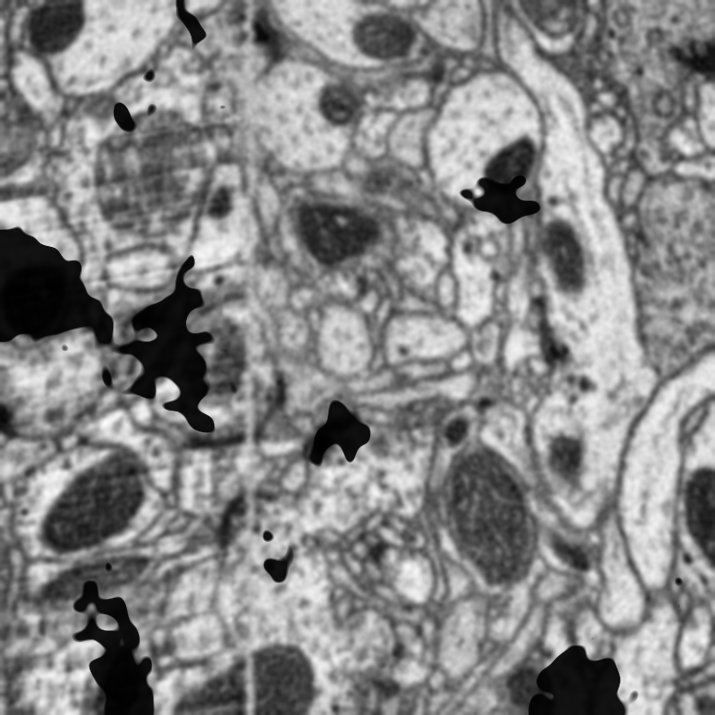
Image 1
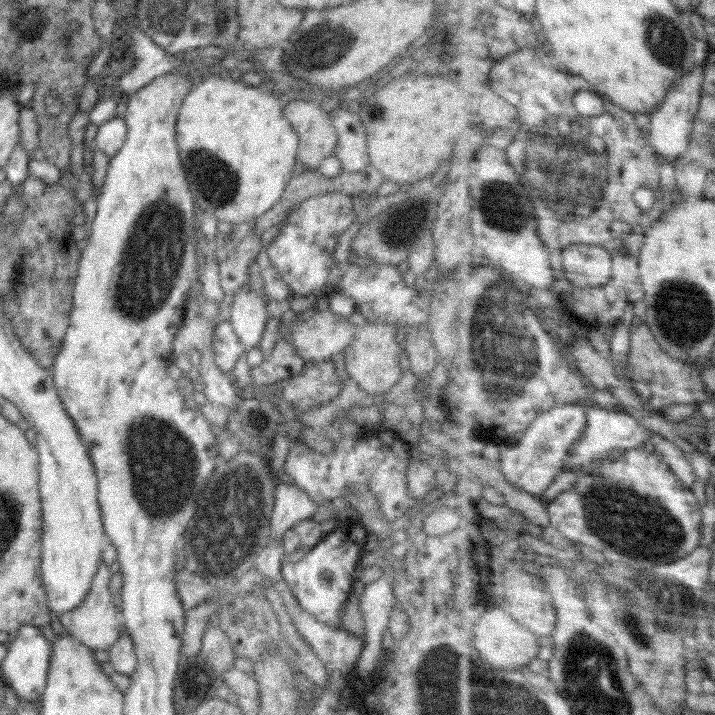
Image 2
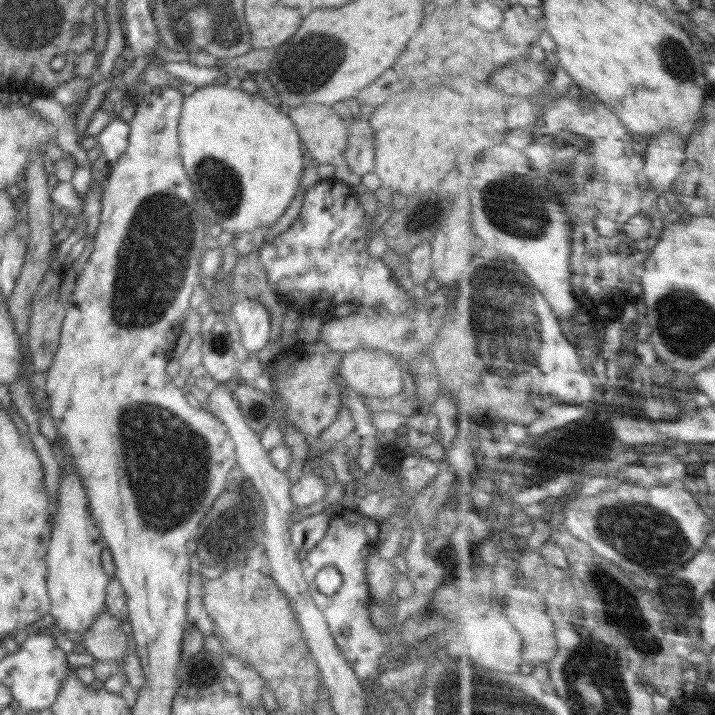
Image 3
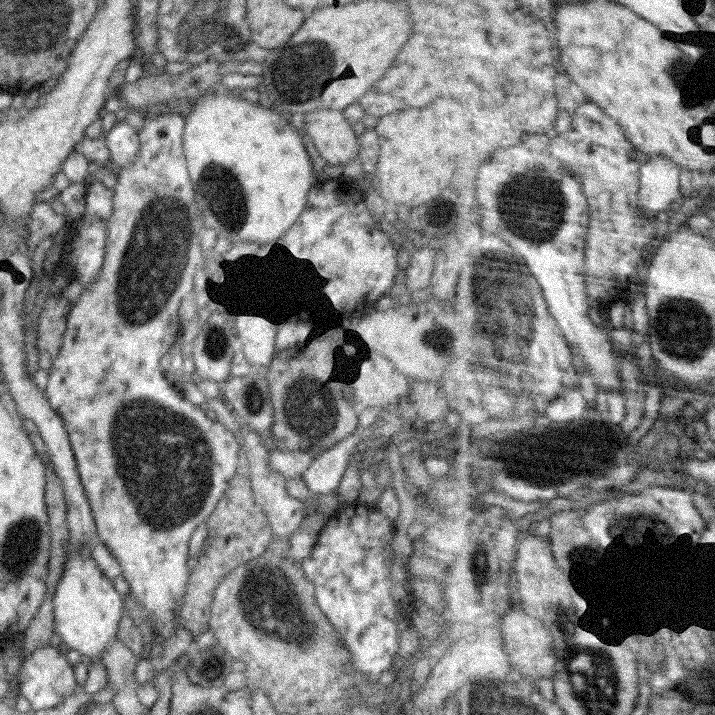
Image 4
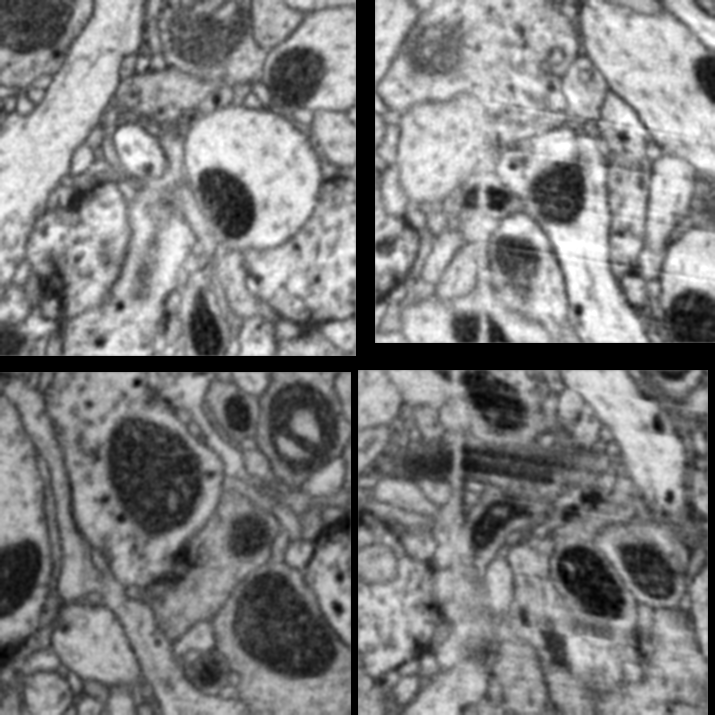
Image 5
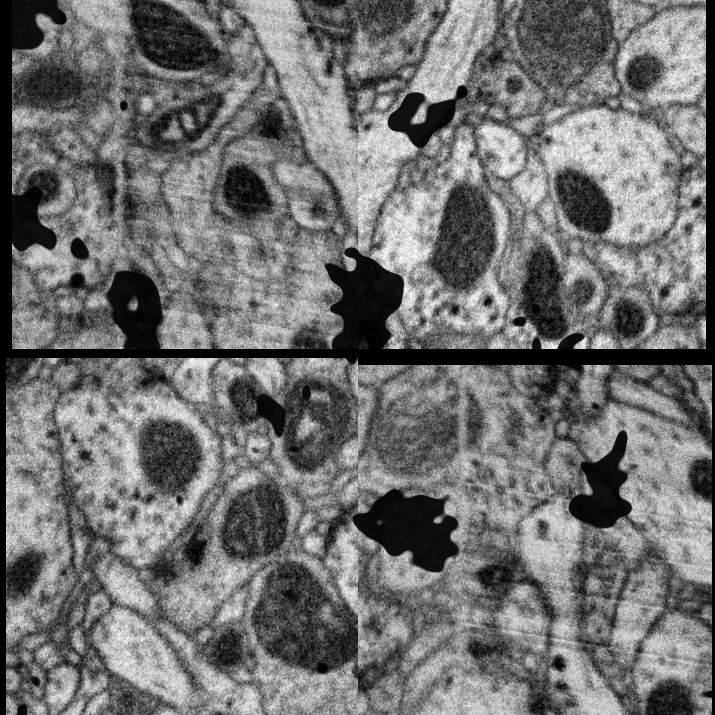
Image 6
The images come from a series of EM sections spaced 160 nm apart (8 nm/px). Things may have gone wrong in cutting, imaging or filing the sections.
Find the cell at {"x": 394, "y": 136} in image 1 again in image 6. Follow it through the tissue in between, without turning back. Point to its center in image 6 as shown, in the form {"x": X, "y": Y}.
{"x": 697, "y": 132}

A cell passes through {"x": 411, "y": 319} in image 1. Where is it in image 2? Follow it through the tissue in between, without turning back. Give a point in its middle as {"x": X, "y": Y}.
{"x": 326, "y": 334}

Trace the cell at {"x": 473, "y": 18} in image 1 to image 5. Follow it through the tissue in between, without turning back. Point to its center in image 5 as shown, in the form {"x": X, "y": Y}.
{"x": 272, "y": 20}

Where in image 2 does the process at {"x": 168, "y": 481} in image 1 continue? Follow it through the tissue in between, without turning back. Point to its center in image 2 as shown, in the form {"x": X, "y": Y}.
{"x": 606, "y": 430}

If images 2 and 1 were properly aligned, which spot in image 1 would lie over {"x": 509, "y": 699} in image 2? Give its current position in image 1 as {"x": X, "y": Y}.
{"x": 205, "y": 699}

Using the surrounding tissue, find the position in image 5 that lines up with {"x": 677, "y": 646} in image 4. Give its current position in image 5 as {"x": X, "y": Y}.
{"x": 669, "y": 658}

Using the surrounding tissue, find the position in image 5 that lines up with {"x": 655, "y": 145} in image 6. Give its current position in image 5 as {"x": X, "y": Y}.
{"x": 305, "y": 152}

